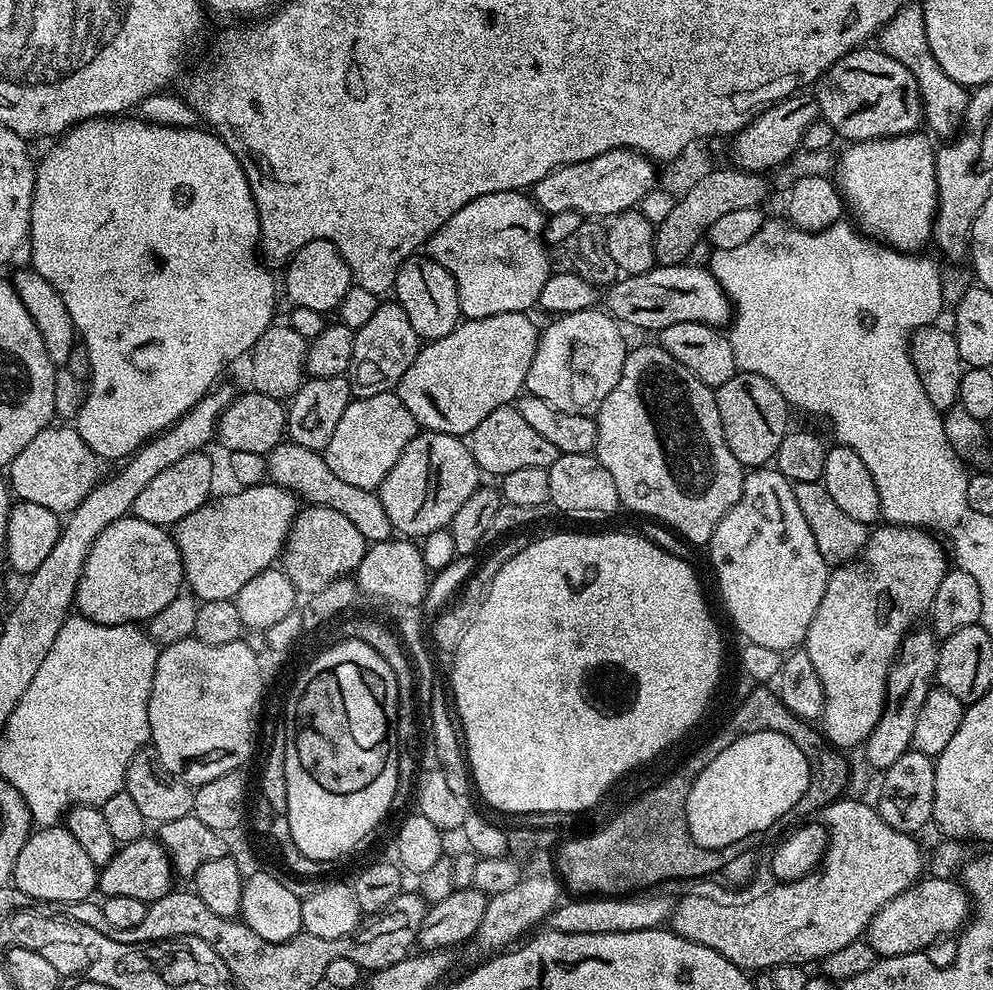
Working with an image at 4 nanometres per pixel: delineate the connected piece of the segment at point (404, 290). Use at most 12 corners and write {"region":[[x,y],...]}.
{"region":[[427,254],[402,262],[394,300],[424,342],[462,320],[454,278]]}

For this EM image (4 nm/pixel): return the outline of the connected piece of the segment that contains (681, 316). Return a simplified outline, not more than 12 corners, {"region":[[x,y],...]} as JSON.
{"region":[[665,264],[609,284],[621,325],[724,326],[732,302],[707,267]]}

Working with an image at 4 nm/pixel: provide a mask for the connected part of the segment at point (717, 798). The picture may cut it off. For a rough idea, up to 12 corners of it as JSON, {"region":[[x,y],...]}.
{"region":[[786,734],[740,736],[694,778],[698,846],[764,834],[812,771]]}

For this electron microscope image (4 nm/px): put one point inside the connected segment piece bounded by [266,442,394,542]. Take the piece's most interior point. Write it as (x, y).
(304, 473)

